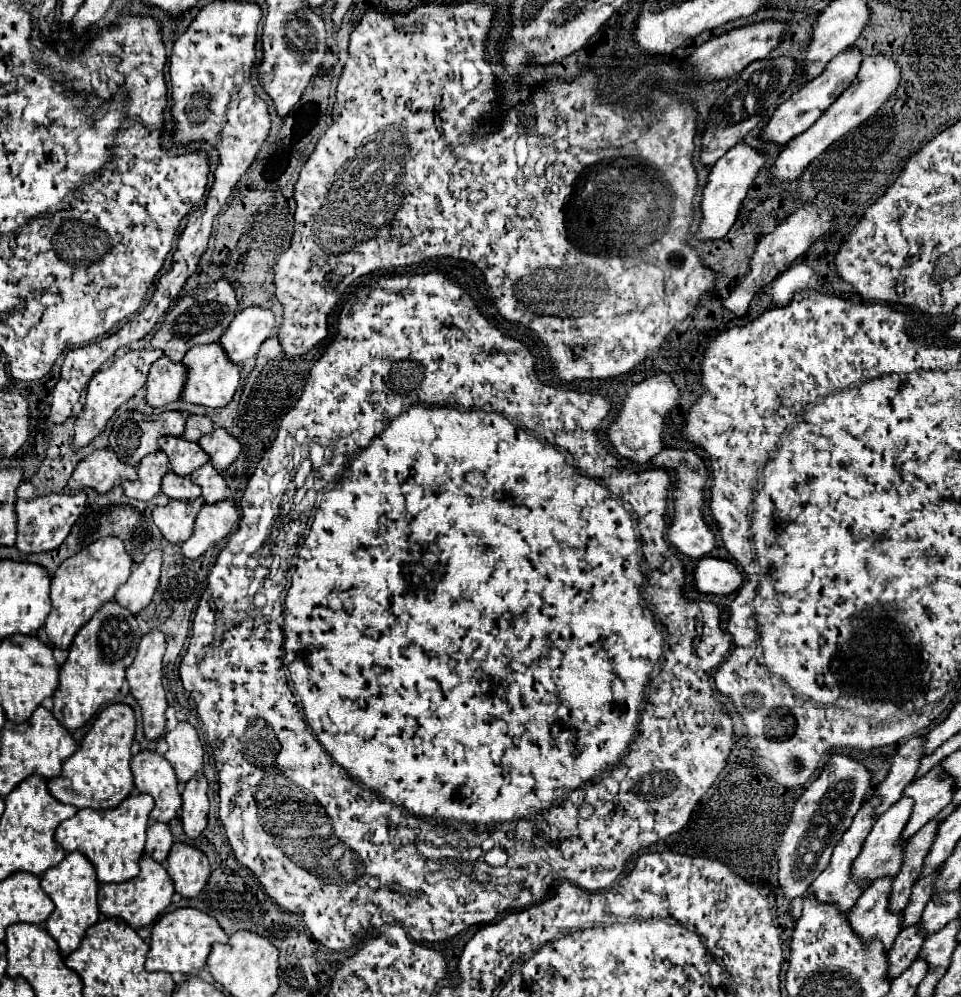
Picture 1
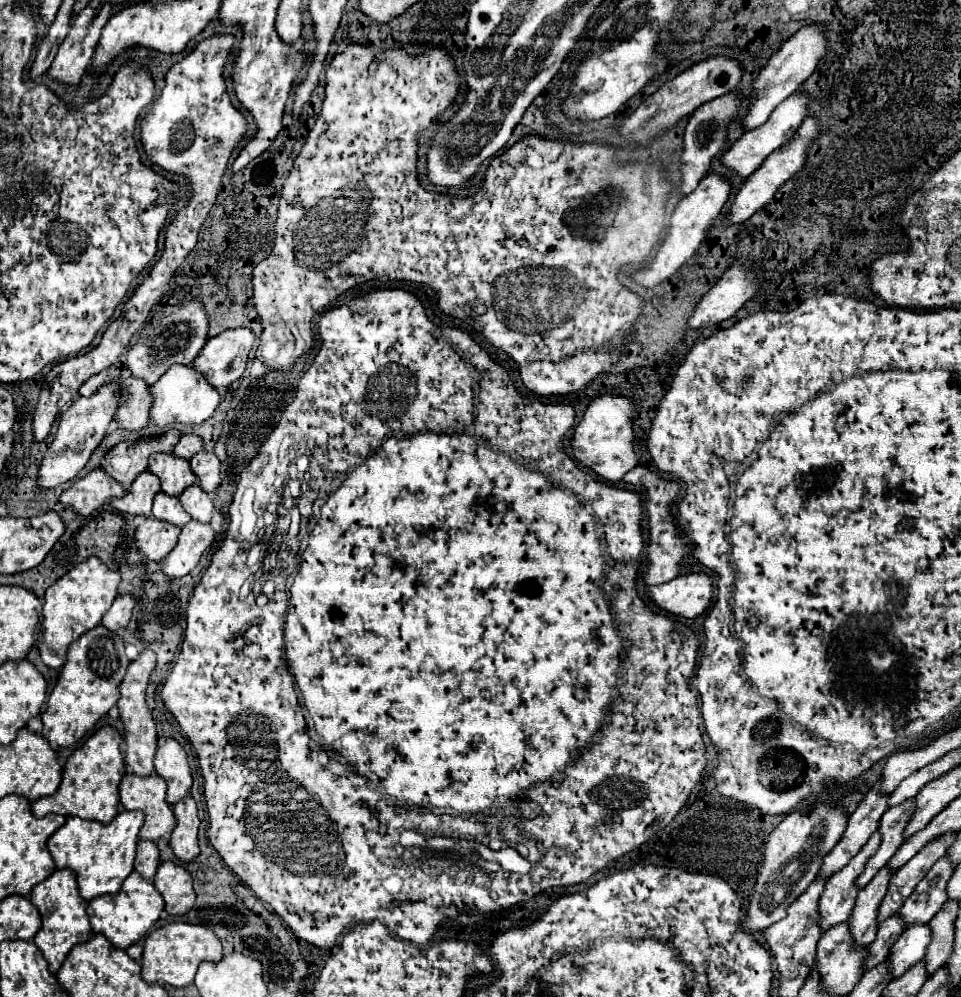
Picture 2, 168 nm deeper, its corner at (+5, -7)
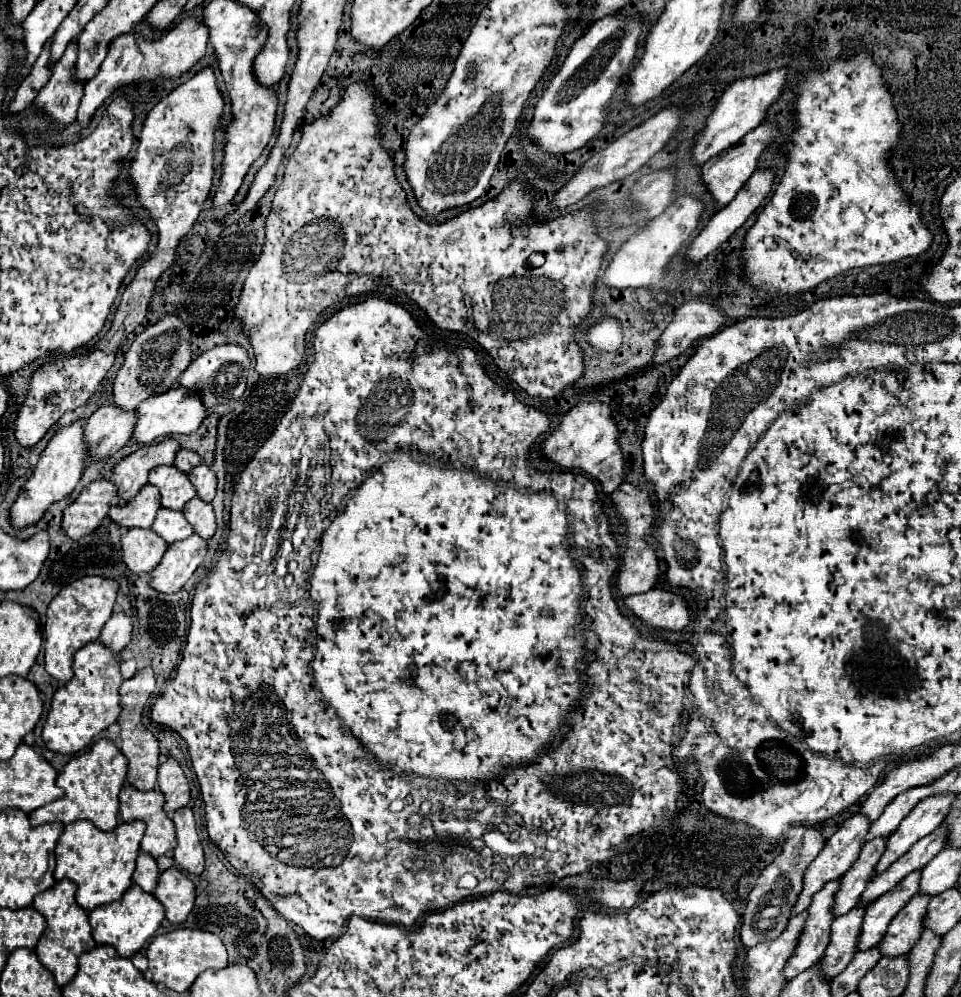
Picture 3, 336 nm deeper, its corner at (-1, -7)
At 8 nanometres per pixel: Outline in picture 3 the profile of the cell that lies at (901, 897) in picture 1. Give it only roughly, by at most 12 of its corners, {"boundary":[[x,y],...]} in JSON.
{"boundary":[[858,904],[832,922],[820,960],[828,978],[838,976],[858,950],[858,930],[868,906]]}

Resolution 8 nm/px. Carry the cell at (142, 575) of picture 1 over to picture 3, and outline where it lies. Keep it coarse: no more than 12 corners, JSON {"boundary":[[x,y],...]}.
{"boundary":[[116,612],[104,624],[100,640],[120,652],[132,636],[132,618]]}

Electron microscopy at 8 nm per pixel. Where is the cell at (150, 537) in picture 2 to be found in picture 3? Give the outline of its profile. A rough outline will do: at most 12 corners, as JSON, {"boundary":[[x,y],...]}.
{"boundary":[[150,528],[122,536],[122,560],[136,574],[154,570],[166,548]]}

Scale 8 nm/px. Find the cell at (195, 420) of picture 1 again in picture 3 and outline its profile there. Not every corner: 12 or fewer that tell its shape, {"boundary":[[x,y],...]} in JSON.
{"boundary":[[178,450],[174,466],[190,472],[202,462],[192,450]]}

